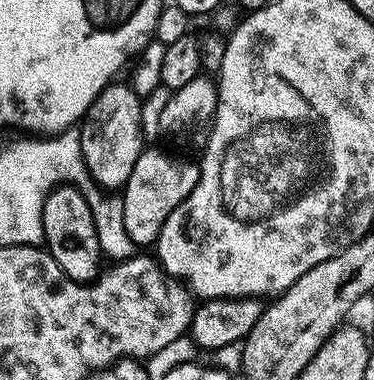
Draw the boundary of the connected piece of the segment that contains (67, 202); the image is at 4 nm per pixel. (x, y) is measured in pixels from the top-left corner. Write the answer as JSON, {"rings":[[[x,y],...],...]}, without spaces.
{"rings":[[[62,185],[49,192],[43,205],[43,229],[45,230],[44,246],[49,256],[76,283],[92,283],[102,274],[101,259],[103,252],[99,245],[99,233],[91,213],[91,205],[83,197],[78,187]]]}

